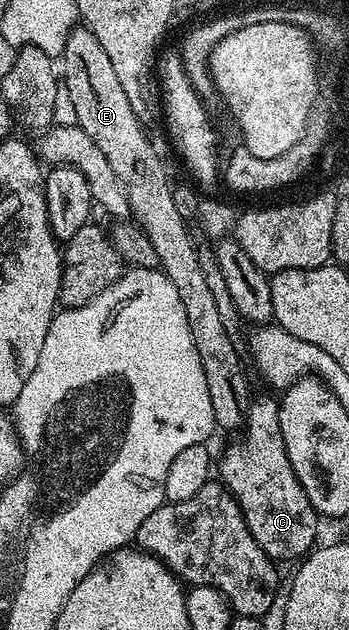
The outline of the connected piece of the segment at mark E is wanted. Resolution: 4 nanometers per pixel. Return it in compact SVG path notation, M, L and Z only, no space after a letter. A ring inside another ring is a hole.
M85 25L76 26L69 33L65 41L65 47L61 56L63 71L61 67L61 83L65 88L65 99L71 102L71 111L75 114L74 122L89 138L97 144L97 149L105 153L113 173L123 183L123 191L127 195L127 205L134 222L153 241L153 249L159 258L159 267L173 281L173 289L181 296L181 305L185 305L185 317L189 325L189 333L193 333L193 345L197 349L197 357L201 361L201 369L205 373L205 385L209 385L209 401L213 405L213 417L216 428L224 427L227 431L238 432L245 422L245 408L249 403L247 395L247 379L243 376L243 359L239 356L240 348L229 339L225 331L224 323L220 318L220 311L213 294L205 281L204 271L200 268L198 261L198 249L196 240L191 240L187 232L188 220L183 219L177 208L173 205L172 180L167 180L167 167L163 164L161 156L155 152L151 139L146 135L144 124L133 113L129 105L129 97L125 97L125 89L121 89L121 81L117 81L117 69L113 69L113 61L109 61L109 53L101 49L101 41L93 37L93 33Z

